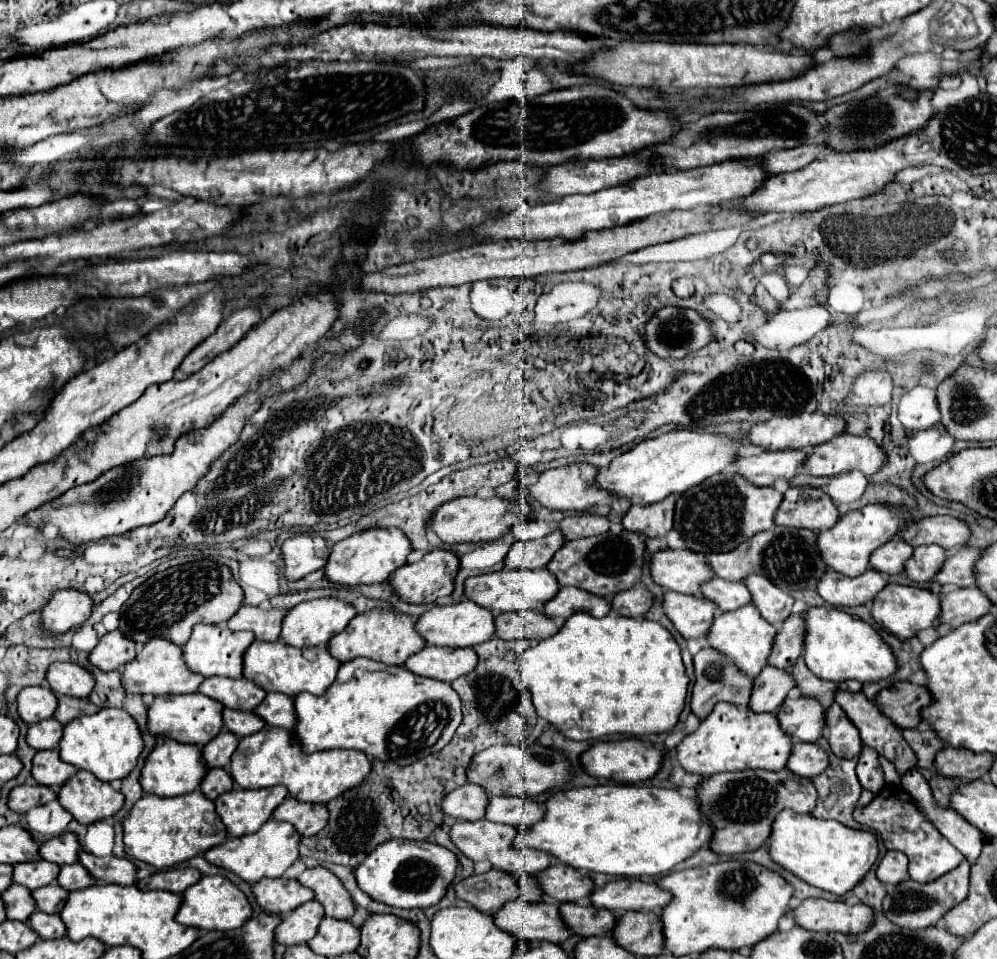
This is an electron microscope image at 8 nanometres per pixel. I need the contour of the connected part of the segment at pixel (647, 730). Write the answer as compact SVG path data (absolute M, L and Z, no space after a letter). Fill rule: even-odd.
M585 612L573 614L557 634L521 654L521 678L529 684L537 714L571 740L591 740L607 734L643 736L669 732L679 720L689 686L679 646L661 624L644 616L625 618L609 614L593 618Z

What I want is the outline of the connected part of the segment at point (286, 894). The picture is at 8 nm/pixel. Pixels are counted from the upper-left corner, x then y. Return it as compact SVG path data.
M263 878L251 886L251 892L255 902L271 914L287 914L313 898L309 888L297 884L297 880L283 878Z

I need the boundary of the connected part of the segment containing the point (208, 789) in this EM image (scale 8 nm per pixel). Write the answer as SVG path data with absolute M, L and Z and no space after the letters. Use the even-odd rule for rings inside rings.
M213 768L205 774L205 778L201 780L201 786L199 790L209 798L209 800L215 800L217 796L229 792L233 788L233 780L229 776L227 770L223 768Z

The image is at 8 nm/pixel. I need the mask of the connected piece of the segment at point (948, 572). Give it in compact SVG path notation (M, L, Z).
M961 548L953 552L937 576L933 576L931 582L939 582L941 586L945 584L955 584L959 588L973 588L975 586L975 572L973 572L973 562L977 562L981 556L979 548Z

